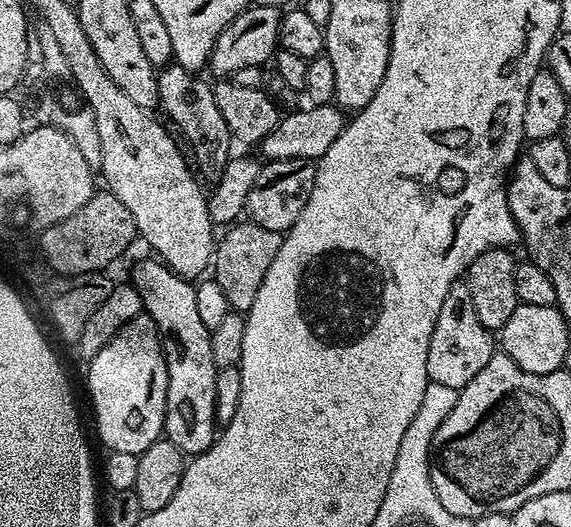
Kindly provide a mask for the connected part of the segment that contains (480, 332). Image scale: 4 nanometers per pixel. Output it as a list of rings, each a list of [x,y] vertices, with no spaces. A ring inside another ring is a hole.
[[[467,282],[453,283],[450,293],[446,293],[446,301],[442,301],[442,310],[438,312],[438,321],[434,321],[434,333],[430,337],[430,349],[426,357],[429,380],[437,387],[449,387],[459,392],[461,387],[478,377],[493,353],[493,332],[488,331],[482,321],[478,321]]]

